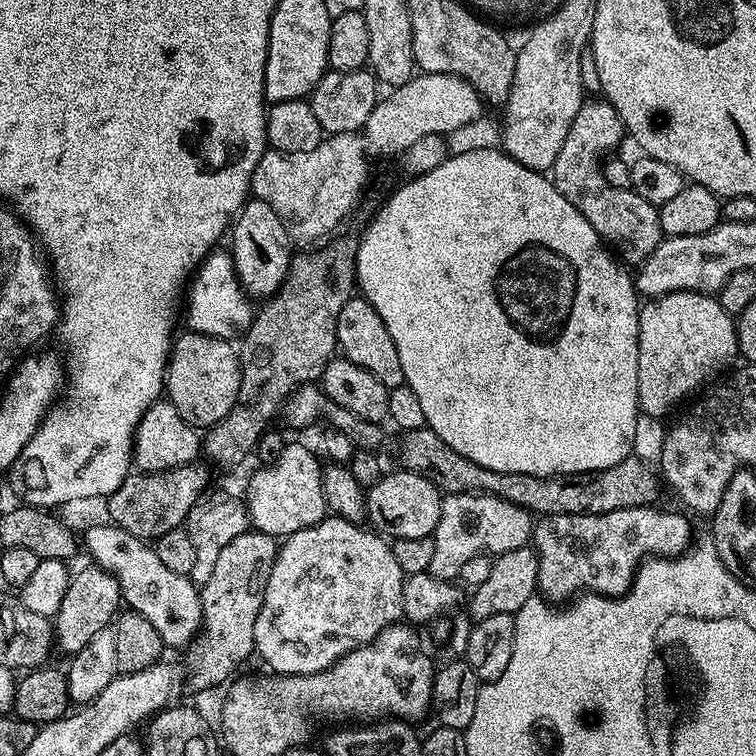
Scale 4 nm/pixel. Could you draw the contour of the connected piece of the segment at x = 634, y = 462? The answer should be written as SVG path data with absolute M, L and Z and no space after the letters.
M427 426L403 433L400 444L399 467L405 472L413 472L440 489L444 494L462 494L463 492L481 492L514 502L537 517L554 514L610 514L610 510L619 508L643 508L651 505L656 496L656 480L647 463L635 454L627 456L618 466L610 466L597 472L575 472L569 476L535 476L490 470L470 462L454 446L446 446L438 434Z

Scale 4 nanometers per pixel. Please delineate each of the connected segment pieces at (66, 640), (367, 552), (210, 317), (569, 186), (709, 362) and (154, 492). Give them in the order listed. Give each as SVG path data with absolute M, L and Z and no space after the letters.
M87 566L81 572L73 571L68 581L66 594L62 594L62 606L58 606L54 617L54 644L67 654L75 654L98 634L98 630L109 627L121 611L120 587L105 568Z
M329 515L327 518L319 520L314 526L298 530L293 536L287 537L277 547L276 561L270 570L270 578L266 582L266 590L262 598L262 610L258 610L258 622L254 622L254 642L256 643L254 652L261 656L269 664L273 673L282 676L301 676L302 674L318 674L326 670L334 662L338 662L350 650L360 648L363 644L369 644L383 628L389 628L403 617L402 610L402 586L404 585L405 574L402 566L398 566L398 561L392 553L391 543L385 537L369 530L367 527L351 524L342 518Z
M213 250L200 267L196 269L186 288L186 308L188 304L187 327L194 332L207 336L232 338L232 335L243 333L252 323L254 304L246 295L244 288L236 277L236 267L227 251Z
M603 98L585 99L570 124L570 134L566 134L562 150L558 150L558 158L554 158L550 179L558 194L594 226L601 240L625 265L639 266L660 244L660 214L657 205L646 202L646 198L631 188L610 186L606 182L603 163L623 140L626 129L616 107Z
M671 292L649 299L640 310L639 411L646 416L667 417L667 412L679 400L687 401L691 392L699 393L705 387L704 380L719 377L719 372L737 356L736 321L715 295Z
M200 462L184 464L181 468L171 468L165 472L129 474L115 494L107 497L111 523L126 530L126 534L134 534L134 538L156 542L159 536L174 531L179 524L181 527L187 521L190 510L205 495L207 484L208 472Z

